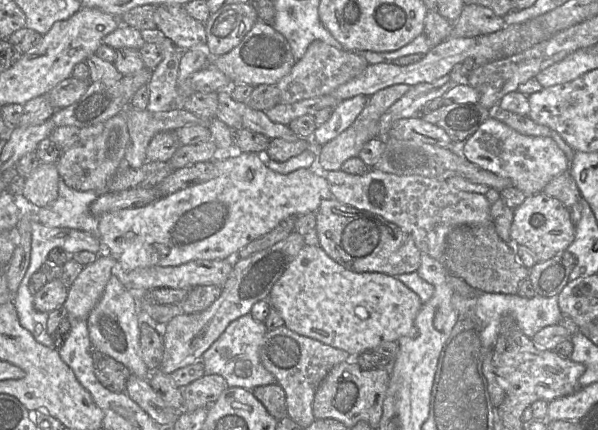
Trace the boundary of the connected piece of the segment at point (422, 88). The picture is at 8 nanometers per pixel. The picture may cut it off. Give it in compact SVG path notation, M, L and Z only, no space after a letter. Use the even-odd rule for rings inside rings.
M449 75L432 83L419 83L411 86L409 91L390 106L380 117L378 123L378 135L376 138L388 136L392 125L405 118L420 116L422 108L431 100L440 98L448 90L458 84Z

